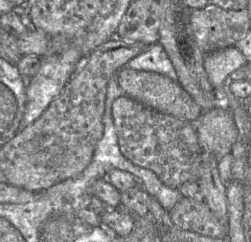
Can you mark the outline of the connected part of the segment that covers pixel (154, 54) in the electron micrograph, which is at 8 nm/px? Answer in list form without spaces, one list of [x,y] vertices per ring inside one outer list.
[[[157,42],[133,57],[127,66],[137,71],[150,71],[178,82],[176,71],[163,46]]]

